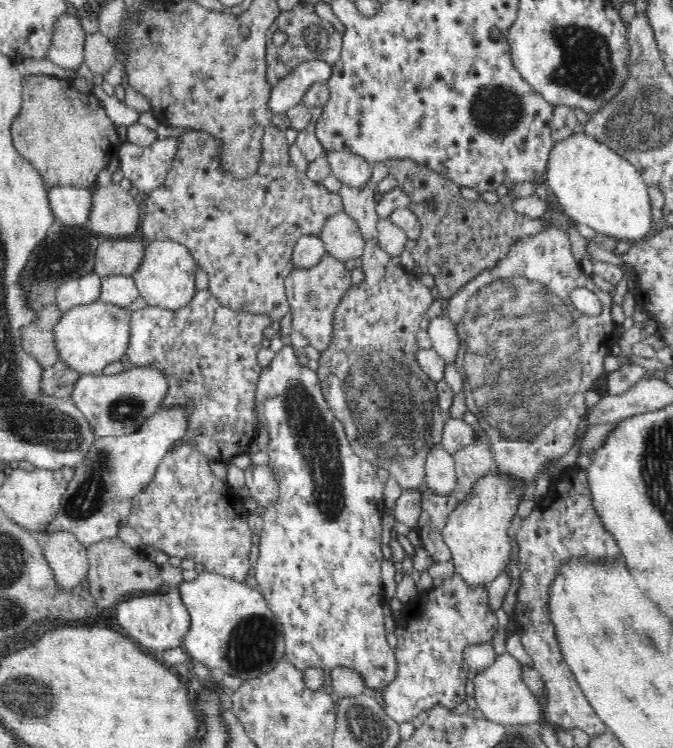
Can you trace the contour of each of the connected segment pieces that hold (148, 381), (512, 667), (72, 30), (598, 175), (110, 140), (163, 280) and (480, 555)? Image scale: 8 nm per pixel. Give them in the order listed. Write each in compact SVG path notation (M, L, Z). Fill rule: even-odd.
M136 365L114 376L80 375L70 399L88 419L97 436L122 436L134 433L148 416L156 413L168 390L166 373L154 365Z
M508 652L496 656L496 660L474 678L474 697L486 720L502 725L527 725L537 727L542 722L542 708L523 682L523 666Z
M66 12L58 18L47 58L62 69L76 71L84 61L86 33L78 19Z
M576 131L568 138L557 142L549 152L547 171L542 185L552 190L562 210L570 216L575 224L586 224L595 232L620 240L640 241L646 239L657 229L652 219L652 206L648 185L640 172L623 156L614 152L609 146L586 133Z
M38 75L23 78L23 102L19 115L12 124L11 136L16 150L43 176L48 186L86 186L97 183L98 174L118 155L121 146L117 127L110 121L100 100L93 94L84 94L66 80Z
M149 241L145 242L142 262L132 277L139 295L146 300L148 306L176 310L186 306L197 291L195 274L198 269L192 253L183 244L174 241Z
M497 468L490 469L484 476L478 477L473 482L468 496L460 501L458 506L448 516L448 520L442 530L443 545L447 546L451 551L455 573L460 574L460 577L464 578L468 585L484 585L484 587L487 587L493 581L496 581L500 574L506 571L510 561L510 552L512 552L512 544L510 544L511 540L508 532L511 528L517 526L516 510L522 502L525 485L526 479L522 479L522 477L510 475L510 473L500 471Z

